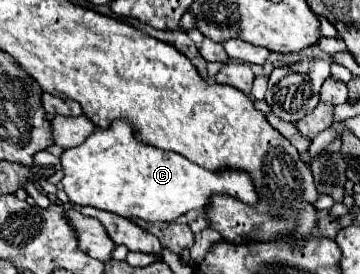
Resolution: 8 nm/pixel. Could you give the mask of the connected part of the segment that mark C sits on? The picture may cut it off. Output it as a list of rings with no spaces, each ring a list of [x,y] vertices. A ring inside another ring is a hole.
[[[115,120],[107,130],[97,128],[81,146],[65,150],[61,166],[65,174],[61,180],[63,190],[73,204],[93,206],[123,218],[173,222],[189,210],[205,208],[215,194],[227,194],[249,206],[259,200],[245,170],[211,172],[175,152],[143,144],[135,138],[135,130],[127,120]]]

